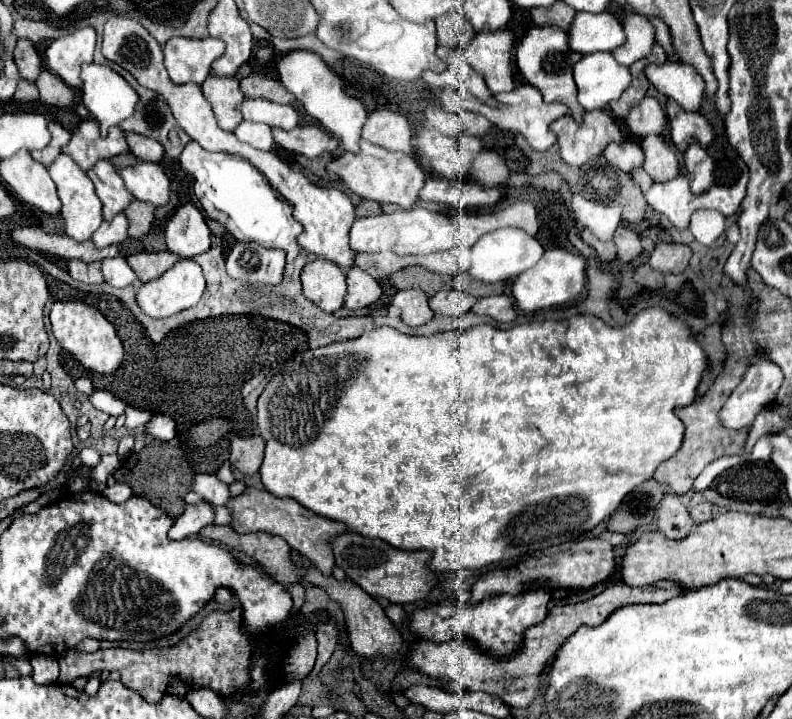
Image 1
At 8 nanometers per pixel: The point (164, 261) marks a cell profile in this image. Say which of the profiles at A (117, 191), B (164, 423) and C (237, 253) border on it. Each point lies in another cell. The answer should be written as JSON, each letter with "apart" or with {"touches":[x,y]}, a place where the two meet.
{"A":"apart","B":"apart","C":"apart"}

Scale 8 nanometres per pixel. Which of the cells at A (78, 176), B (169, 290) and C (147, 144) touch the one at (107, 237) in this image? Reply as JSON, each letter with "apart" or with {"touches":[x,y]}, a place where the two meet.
{"A":{"touches":[96,229]},"B":"apart","C":"apart"}

